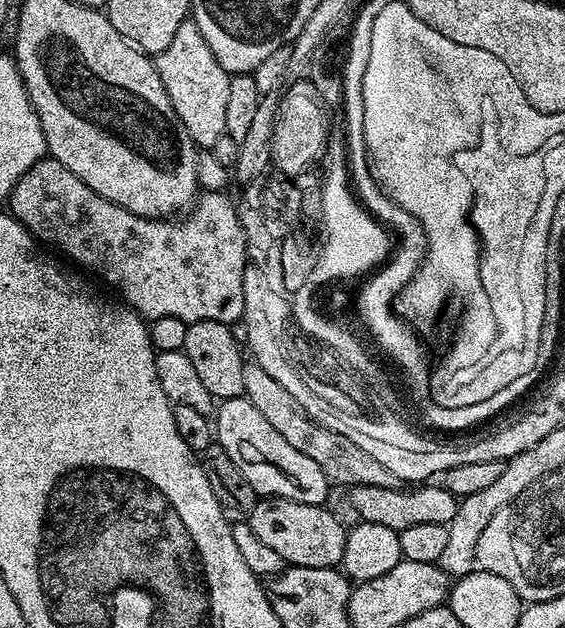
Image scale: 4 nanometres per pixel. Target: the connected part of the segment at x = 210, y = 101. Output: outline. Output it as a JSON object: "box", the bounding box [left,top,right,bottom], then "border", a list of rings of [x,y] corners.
{"box":[155,18,231,150],"border":[[[187,18],[181,23],[167,50],[156,53],[155,63],[163,90],[167,90],[167,98],[171,98],[171,106],[194,145],[201,150],[212,149],[213,144],[225,135],[231,74],[219,66],[219,58],[211,54],[211,46],[207,46],[207,38],[199,34],[199,26],[194,20]]]}

